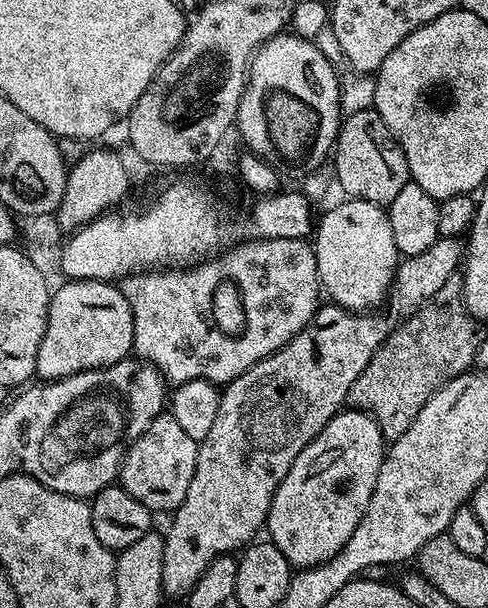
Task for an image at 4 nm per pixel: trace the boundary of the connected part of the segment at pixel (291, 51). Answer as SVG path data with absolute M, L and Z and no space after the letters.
M282 32L274 36L271 40L267 40L257 49L257 53L253 55L253 61L249 64L249 76L245 79L245 91L241 97L239 104L239 112L237 113L237 121L235 123L236 133L241 133L241 138L246 142L248 153L257 154L264 162L268 162L274 170L278 172L286 172L290 170L293 174L301 174L300 176L308 176L322 169L321 165L326 165L327 159L330 157L331 151L334 149L337 141L337 132L341 128L343 115L341 112L341 78L336 74L334 63L327 60L327 56L323 56L323 52L317 47L316 41L300 38L297 34L289 34L290 32Z

